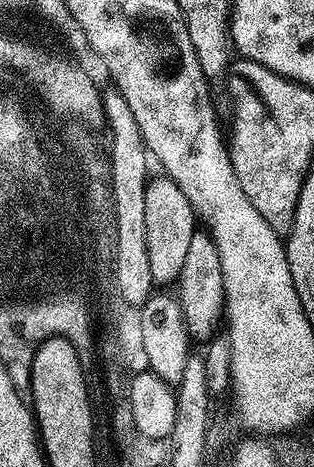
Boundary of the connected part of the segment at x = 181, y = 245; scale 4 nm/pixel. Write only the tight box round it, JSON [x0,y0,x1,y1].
[145,173,197,284]

